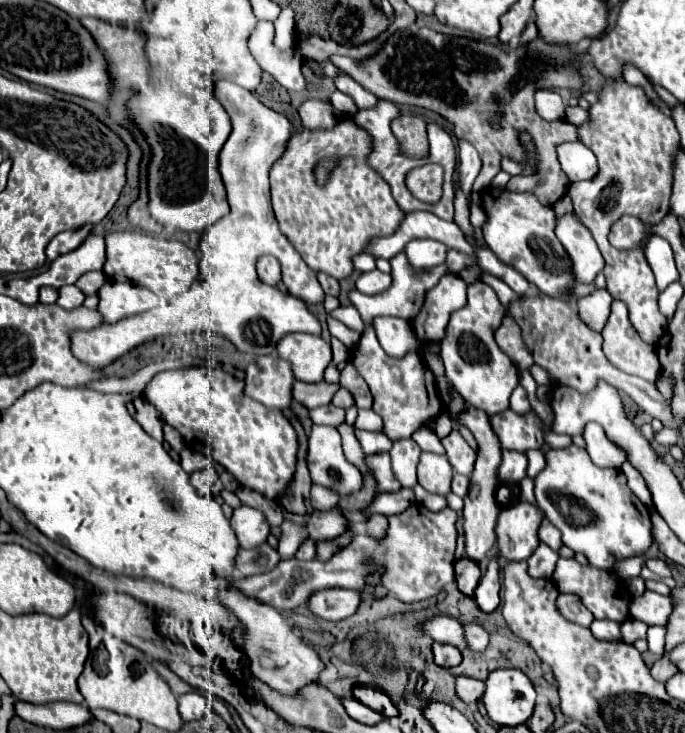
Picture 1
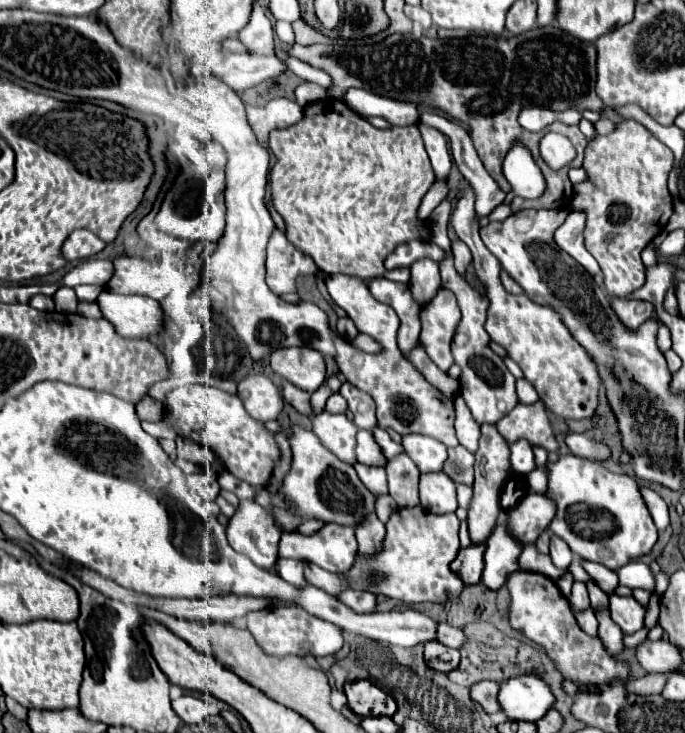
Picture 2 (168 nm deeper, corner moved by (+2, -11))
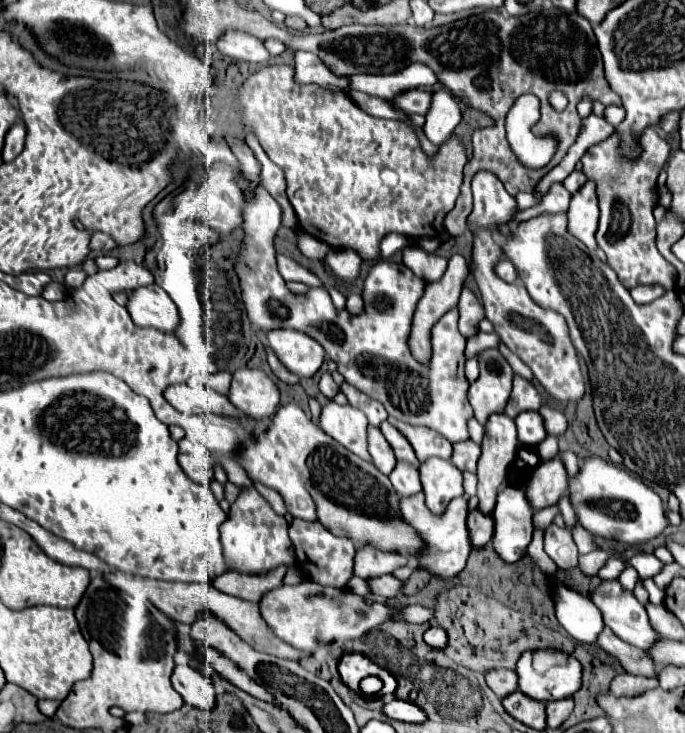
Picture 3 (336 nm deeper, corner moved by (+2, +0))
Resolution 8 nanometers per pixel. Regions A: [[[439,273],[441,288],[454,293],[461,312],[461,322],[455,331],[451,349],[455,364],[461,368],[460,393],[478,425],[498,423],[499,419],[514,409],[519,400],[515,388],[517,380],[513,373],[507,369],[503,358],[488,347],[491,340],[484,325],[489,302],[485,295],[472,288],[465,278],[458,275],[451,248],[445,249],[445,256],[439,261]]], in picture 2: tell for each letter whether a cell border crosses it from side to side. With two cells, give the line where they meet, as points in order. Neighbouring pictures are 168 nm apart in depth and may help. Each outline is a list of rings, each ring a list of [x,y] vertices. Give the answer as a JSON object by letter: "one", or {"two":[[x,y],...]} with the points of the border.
{"A":"one"}

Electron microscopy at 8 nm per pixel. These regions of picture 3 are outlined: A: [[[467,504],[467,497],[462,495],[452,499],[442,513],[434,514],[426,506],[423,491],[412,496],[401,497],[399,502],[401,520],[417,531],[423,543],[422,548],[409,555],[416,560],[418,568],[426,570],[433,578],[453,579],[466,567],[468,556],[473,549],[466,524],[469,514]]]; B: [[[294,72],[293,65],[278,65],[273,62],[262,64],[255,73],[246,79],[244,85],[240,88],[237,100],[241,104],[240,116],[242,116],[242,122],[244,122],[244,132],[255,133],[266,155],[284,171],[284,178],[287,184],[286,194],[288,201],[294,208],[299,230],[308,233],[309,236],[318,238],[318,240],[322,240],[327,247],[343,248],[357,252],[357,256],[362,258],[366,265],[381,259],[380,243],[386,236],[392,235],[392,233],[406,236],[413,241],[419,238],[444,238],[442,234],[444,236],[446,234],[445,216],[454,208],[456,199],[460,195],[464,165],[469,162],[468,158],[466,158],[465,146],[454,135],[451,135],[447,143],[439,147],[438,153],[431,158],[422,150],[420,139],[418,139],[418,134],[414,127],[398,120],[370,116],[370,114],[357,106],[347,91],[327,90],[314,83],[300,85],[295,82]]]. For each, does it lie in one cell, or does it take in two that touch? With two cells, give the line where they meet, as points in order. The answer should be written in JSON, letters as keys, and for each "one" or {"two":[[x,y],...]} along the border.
{"A":"one","B":"one"}

